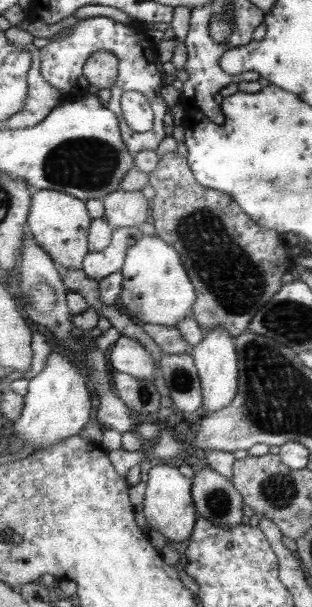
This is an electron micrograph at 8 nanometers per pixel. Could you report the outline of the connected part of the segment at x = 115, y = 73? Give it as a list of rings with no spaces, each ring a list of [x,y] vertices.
[[[97,51],[85,65],[85,75],[97,89],[113,89],[121,75],[119,59],[109,51]]]

